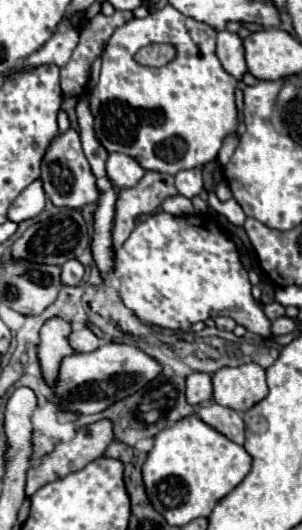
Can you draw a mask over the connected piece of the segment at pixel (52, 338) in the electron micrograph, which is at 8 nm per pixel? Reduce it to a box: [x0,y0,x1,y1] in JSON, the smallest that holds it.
[39,317,73,385]

